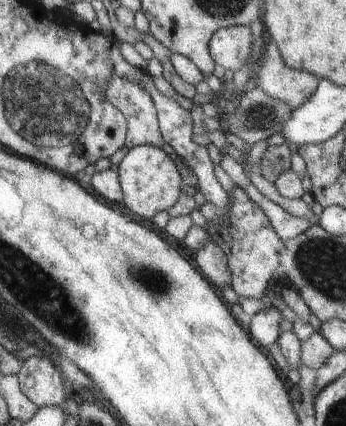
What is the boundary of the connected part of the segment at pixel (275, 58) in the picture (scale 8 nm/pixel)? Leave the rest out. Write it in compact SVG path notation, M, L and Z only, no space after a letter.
M268 39L265 44L261 60L261 67L257 69L257 86L263 88L275 100L291 108L299 108L303 102L317 90L319 77L305 70L289 68L283 60L279 48L273 40Z

